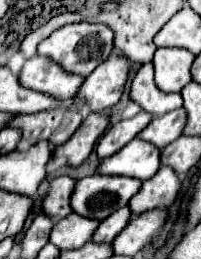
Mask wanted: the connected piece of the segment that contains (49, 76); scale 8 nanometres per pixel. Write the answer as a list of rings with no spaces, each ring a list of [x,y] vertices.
[[[34,55],[24,63],[18,79],[22,87],[30,87],[32,91],[54,95],[54,99],[72,99],[84,81],[78,75],[62,71],[60,65],[40,55]]]

